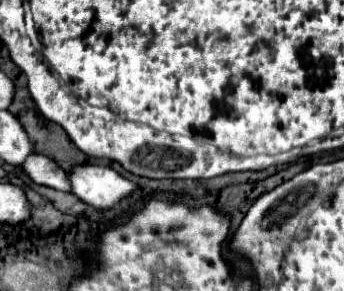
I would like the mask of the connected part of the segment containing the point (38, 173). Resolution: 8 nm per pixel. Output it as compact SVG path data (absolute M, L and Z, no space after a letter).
M32 153L26 157L26 161L20 165L22 171L36 183L36 185L46 185L58 191L68 191L68 177L64 169L60 169L52 159Z

